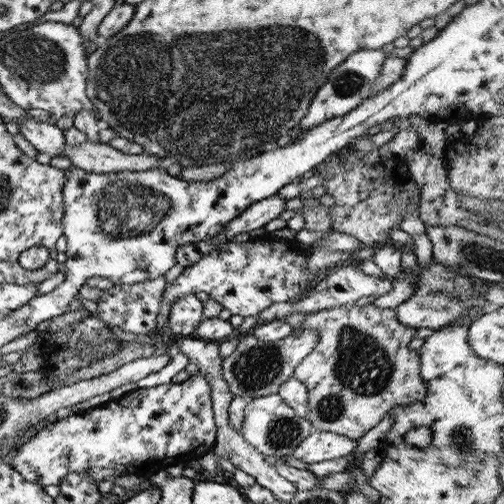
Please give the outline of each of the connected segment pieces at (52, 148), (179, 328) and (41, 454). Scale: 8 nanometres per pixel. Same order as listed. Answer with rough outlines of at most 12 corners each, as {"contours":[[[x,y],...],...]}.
{"contours":[[[23,113],[17,128],[35,151],[65,156],[63,130]],[[195,295],[175,297],[169,305],[169,330],[194,332],[201,320]],[[202,370],[48,423],[13,470],[149,476],[212,450]]]}

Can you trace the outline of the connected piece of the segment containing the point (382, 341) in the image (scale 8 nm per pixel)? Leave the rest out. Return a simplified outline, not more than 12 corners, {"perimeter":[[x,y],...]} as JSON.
{"perimeter":[[393,308],[307,313],[292,370],[312,429],[356,441],[422,402]]}

